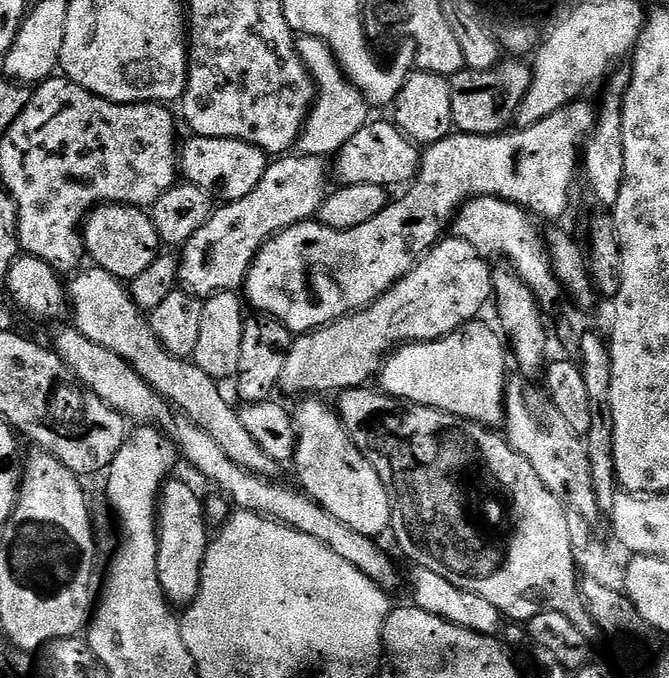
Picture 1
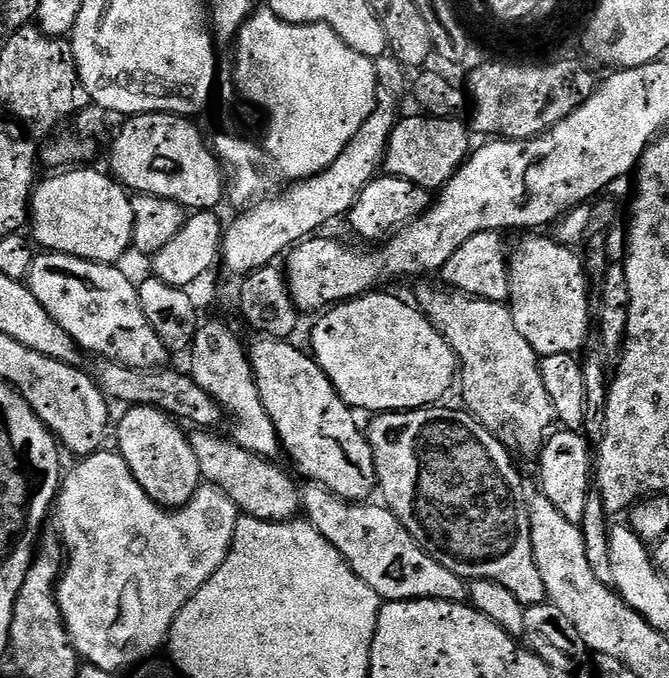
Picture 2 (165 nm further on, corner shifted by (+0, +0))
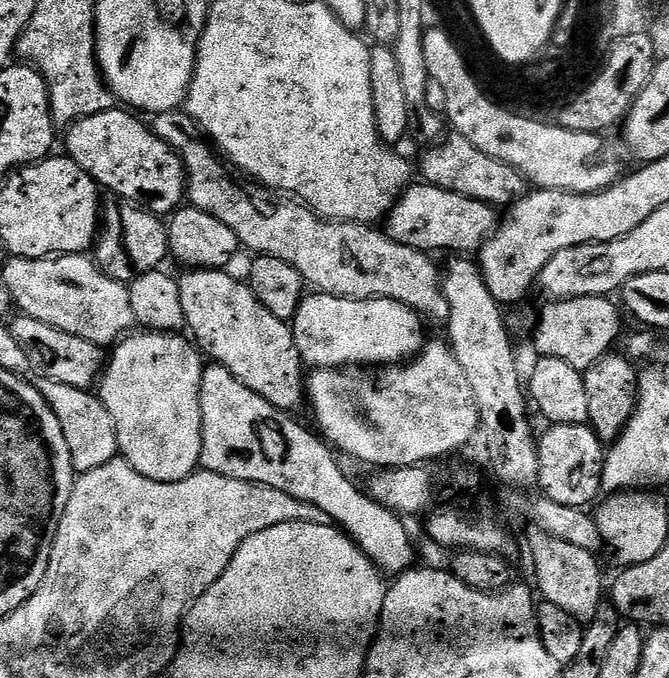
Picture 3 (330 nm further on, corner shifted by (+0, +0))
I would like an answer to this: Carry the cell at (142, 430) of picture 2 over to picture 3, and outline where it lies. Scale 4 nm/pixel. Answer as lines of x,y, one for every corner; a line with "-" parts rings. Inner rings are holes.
140,330
137,333
137,336
125,335
111,349
106,367
98,381
98,395
114,422
120,447
119,455
127,460
130,466
134,466
138,474
154,482
185,480
200,468
202,454
200,387
204,381
206,360
201,349
191,339
183,340
183,335
147,330

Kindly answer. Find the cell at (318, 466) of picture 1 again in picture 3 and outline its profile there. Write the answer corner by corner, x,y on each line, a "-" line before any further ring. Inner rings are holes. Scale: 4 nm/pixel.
198,268
185,273
179,277
182,310
195,343
266,402
282,412
295,413
295,408
306,400
306,365
298,354
291,327
270,314
251,287
243,279
235,280
231,271

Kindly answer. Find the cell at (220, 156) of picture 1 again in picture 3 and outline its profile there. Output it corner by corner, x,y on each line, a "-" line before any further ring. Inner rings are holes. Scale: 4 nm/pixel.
119,107
102,114
83,116
67,129
67,155
82,166
82,170
86,170
86,174
90,174
105,193
113,192
116,198
131,200
133,204
164,218
185,203
184,162
165,140
158,138
155,131
149,125
147,128
139,118
139,115

